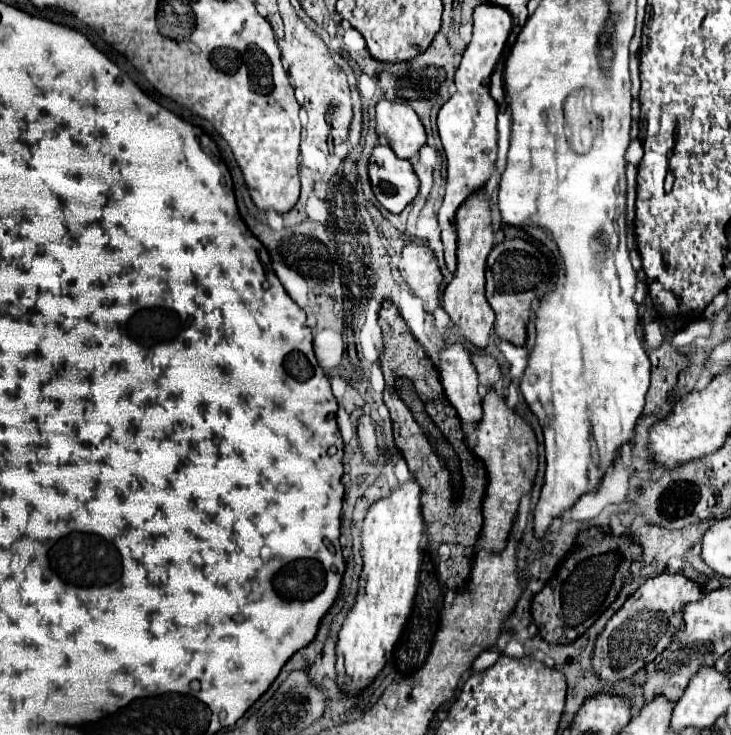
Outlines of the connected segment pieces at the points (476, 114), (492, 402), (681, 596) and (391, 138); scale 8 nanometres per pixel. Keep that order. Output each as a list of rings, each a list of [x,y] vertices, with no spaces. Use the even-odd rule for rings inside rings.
[[[480,4],[474,10],[474,36],[468,44],[462,62],[456,70],[456,94],[440,108],[438,112],[438,132],[448,160],[448,180],[446,180],[446,194],[444,202],[438,210],[438,222],[442,230],[442,244],[444,244],[444,260],[450,272],[456,270],[456,226],[454,214],[460,204],[478,188],[482,188],[494,168],[496,162],[496,114],[498,104],[490,96],[490,76],[498,58],[506,46],[508,34],[512,28],[512,16],[506,8],[498,8],[494,4]]]
[[[488,390],[484,396],[484,414],[476,428],[466,438],[468,448],[484,462],[488,470],[488,488],[482,504],[484,512],[484,546],[492,552],[498,552],[506,546],[510,536],[510,528],[514,516],[518,514],[520,498],[532,488],[536,470],[538,470],[538,452],[536,452],[536,436],[530,424],[506,404],[506,398],[494,390]]]
[[[660,574],[642,584],[598,634],[592,660],[598,678],[606,684],[616,684],[618,680],[636,674],[640,668],[644,668],[644,664],[652,662],[670,644],[670,638],[680,628],[682,608],[688,602],[700,598],[702,588],[696,582],[684,578],[682,574]]]
[[[380,100],[376,104],[376,132],[386,138],[398,158],[412,158],[424,144],[426,132],[416,112],[406,104]]]

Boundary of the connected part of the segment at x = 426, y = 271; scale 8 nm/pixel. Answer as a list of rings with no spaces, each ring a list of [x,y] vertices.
[[[408,242],[402,250],[402,260],[398,268],[414,296],[424,302],[426,312],[434,312],[440,306],[438,286],[442,282],[434,250],[430,246],[422,246],[422,242]]]

